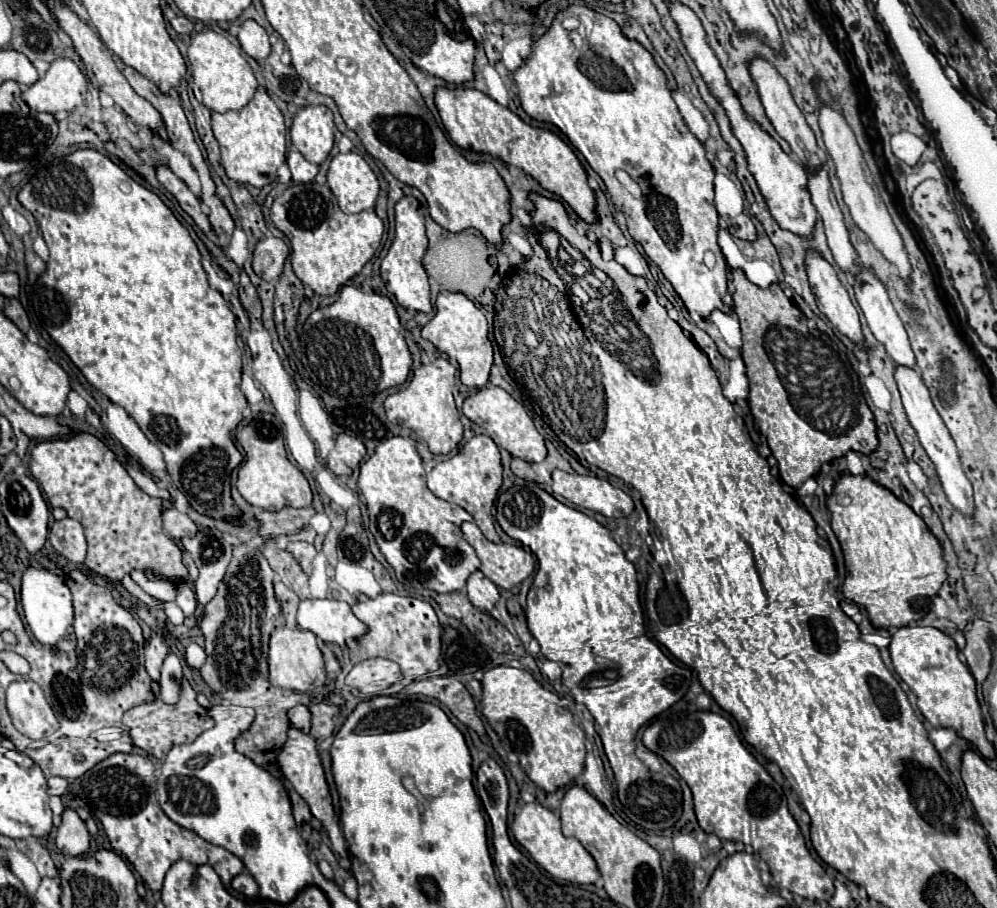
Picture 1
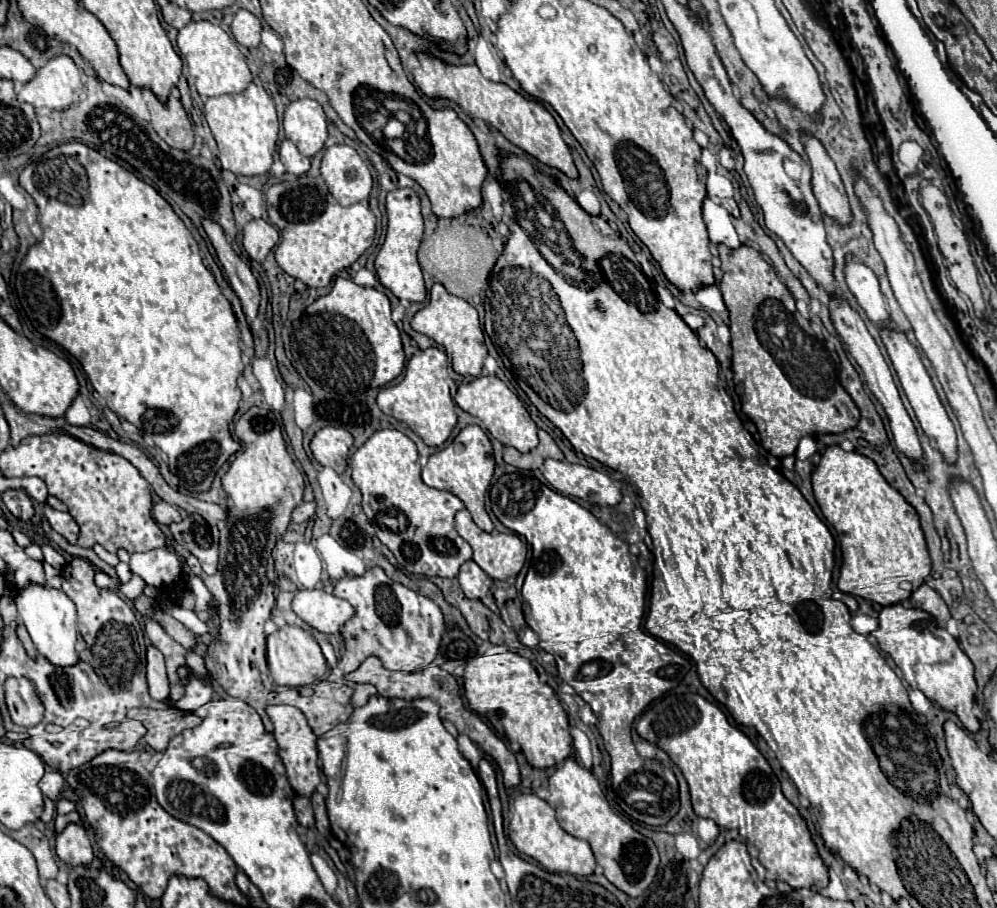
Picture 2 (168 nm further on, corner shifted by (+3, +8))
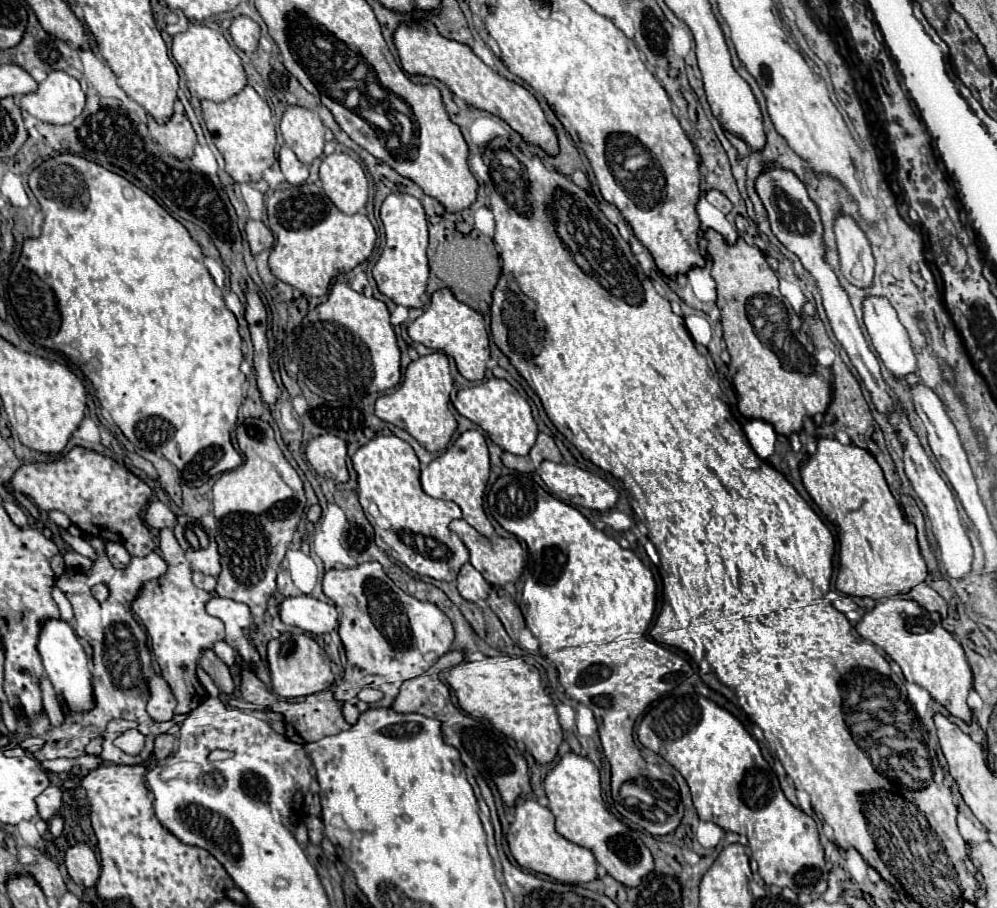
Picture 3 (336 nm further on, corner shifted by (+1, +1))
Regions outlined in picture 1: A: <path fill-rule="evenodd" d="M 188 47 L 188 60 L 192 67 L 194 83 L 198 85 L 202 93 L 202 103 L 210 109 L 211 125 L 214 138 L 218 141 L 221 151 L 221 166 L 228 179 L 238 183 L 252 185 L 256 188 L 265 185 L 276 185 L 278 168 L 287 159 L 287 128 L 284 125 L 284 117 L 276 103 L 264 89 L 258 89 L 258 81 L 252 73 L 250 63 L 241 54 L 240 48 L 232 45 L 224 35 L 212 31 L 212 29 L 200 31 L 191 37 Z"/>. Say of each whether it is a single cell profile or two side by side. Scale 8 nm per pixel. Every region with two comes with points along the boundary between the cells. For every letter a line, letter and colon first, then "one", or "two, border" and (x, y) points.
A: two, border (256, 90), (249, 101), (240, 108), (224, 112), (212, 112)

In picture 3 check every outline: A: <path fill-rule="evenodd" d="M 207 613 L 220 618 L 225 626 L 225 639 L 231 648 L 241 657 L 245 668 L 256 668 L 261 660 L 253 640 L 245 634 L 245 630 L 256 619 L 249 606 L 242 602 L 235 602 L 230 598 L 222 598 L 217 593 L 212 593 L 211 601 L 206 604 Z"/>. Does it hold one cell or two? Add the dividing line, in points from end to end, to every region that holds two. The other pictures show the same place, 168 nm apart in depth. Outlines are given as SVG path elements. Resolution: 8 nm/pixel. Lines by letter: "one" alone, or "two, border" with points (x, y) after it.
A: one

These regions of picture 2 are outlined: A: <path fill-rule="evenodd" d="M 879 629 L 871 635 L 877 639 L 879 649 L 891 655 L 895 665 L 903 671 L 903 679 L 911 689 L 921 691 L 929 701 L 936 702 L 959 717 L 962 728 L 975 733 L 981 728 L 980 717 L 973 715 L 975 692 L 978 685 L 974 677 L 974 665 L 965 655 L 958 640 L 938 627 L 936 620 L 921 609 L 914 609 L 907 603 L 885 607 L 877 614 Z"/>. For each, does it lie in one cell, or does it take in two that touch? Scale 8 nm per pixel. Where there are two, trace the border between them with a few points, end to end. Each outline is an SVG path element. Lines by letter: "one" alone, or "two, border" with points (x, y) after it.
A: one

